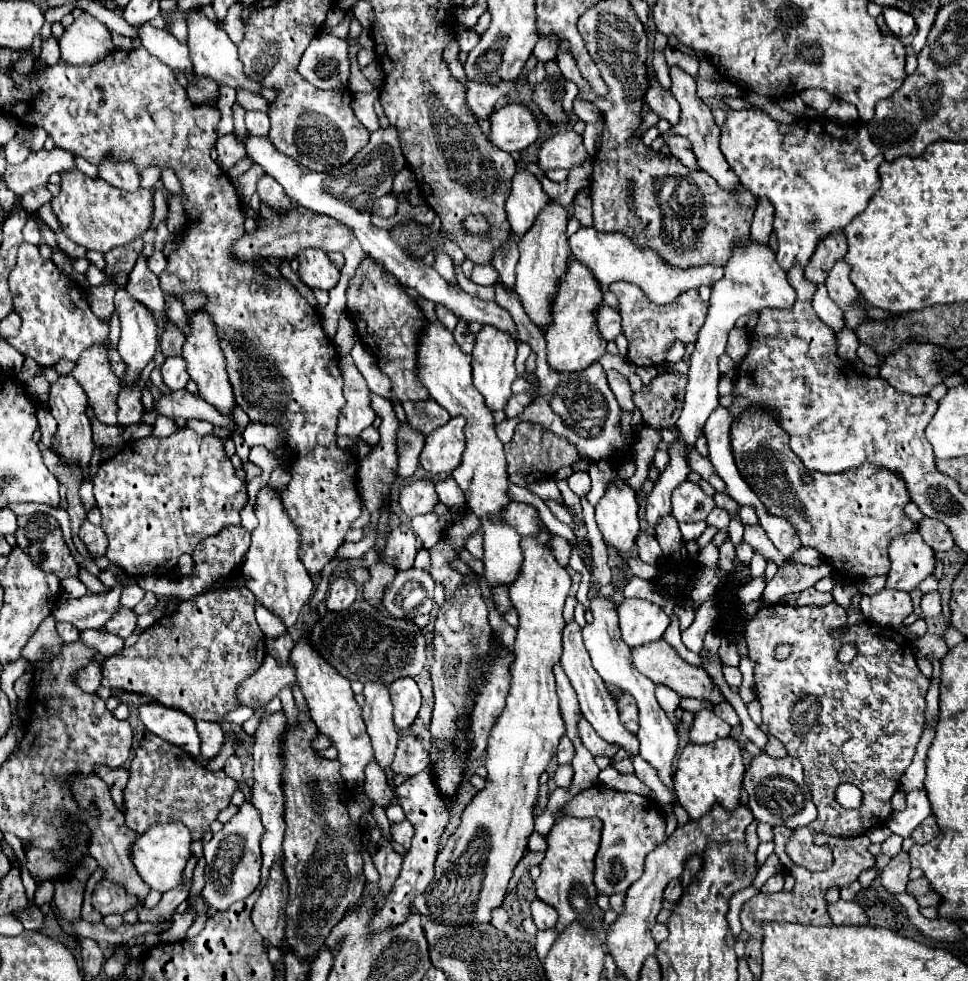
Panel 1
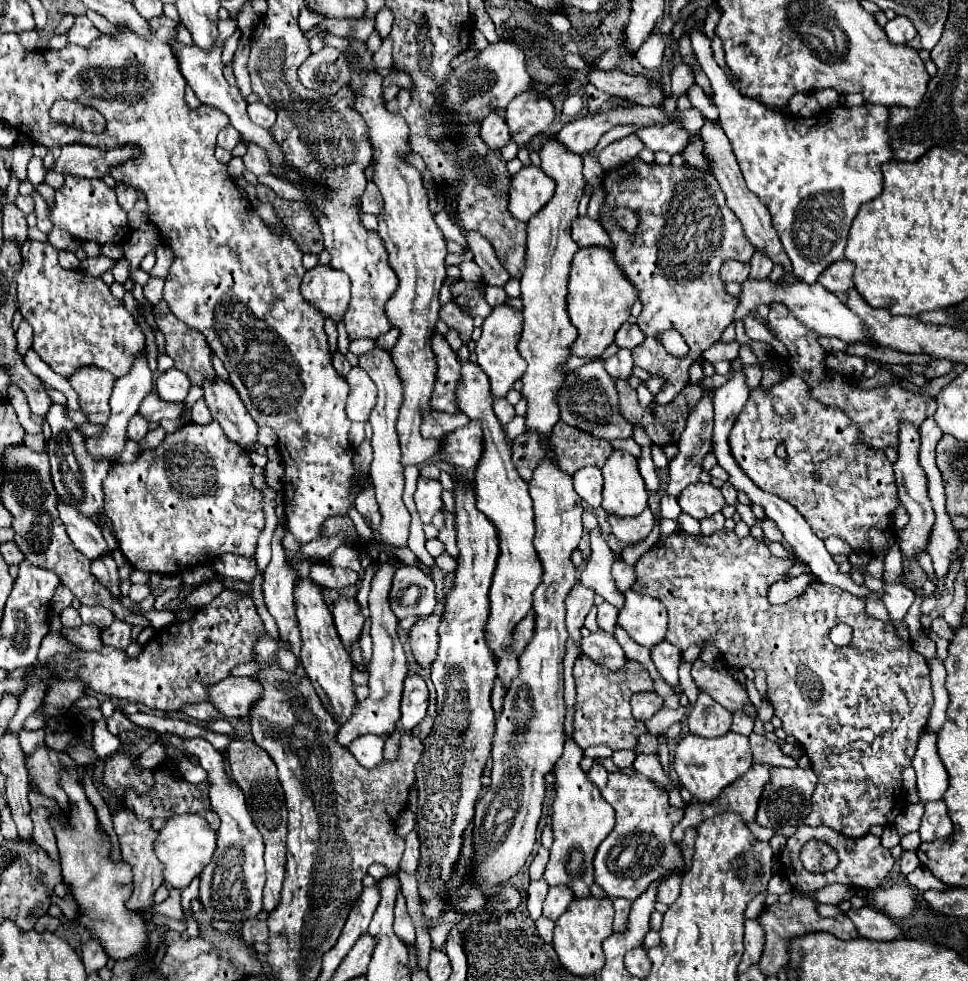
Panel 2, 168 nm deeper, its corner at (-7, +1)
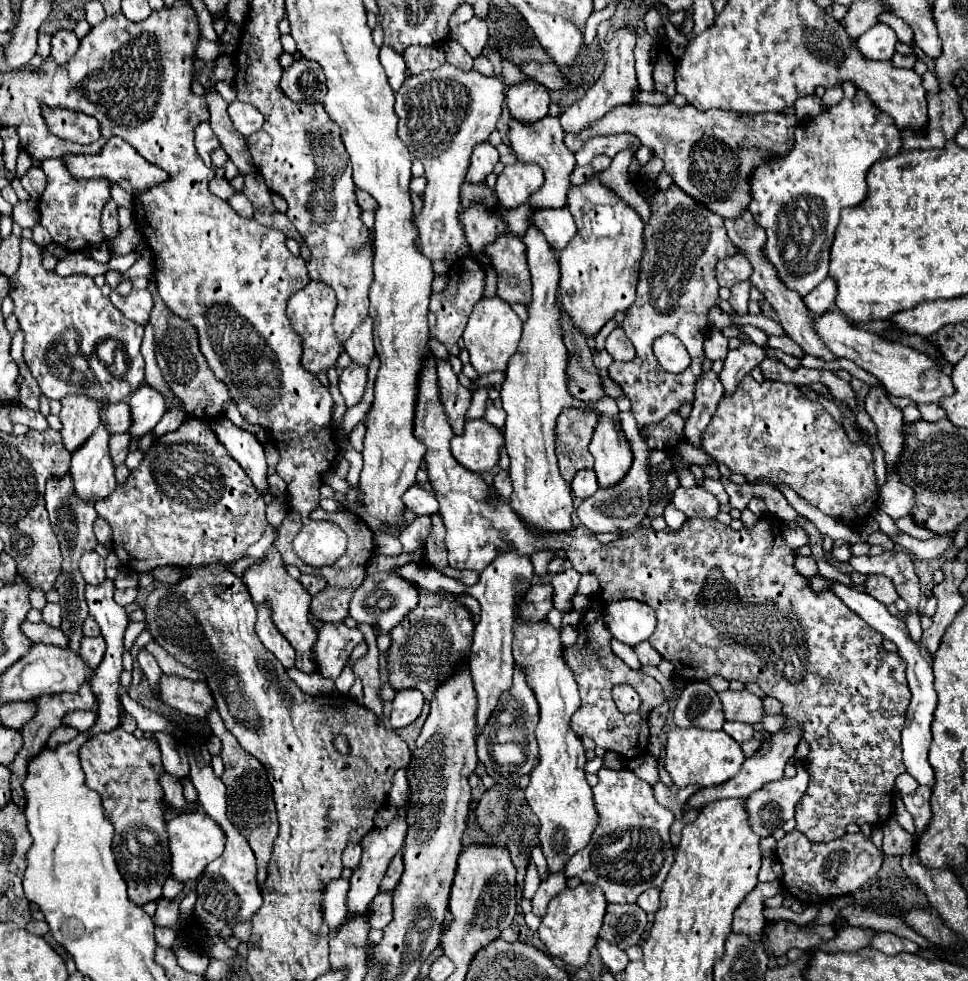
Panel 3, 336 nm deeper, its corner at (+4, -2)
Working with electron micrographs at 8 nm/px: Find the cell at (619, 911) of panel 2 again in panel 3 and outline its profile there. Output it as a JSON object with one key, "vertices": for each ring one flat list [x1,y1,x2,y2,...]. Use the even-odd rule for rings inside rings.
{"vertices":[[608,905,600,939,610,941,620,949,628,949,640,941,646,925,646,913,640,909,640,905]]}

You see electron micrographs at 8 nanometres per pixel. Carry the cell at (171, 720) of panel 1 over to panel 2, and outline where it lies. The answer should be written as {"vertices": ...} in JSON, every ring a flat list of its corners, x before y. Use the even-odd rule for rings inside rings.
{"vertices":[[163,734,163,740,175,746,179,752,189,752,199,758,199,764,207,770,209,782,209,800,211,808,221,818,221,826,217,830,217,850,213,860,201,872,201,888,199,900,203,910,213,920,225,920,233,924,241,924,251,916,257,916,263,910,263,886,265,886,265,864,263,864,263,836,253,824,249,810,245,806,243,790,229,778,221,776,225,772,223,756,215,750,205,738,179,738,173,734]]}

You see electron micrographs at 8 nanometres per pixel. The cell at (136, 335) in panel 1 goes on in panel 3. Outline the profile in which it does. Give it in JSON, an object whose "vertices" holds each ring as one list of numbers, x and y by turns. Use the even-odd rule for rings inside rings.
{"vertices":[[104,423,72,453,70,473,74,479,74,491,80,491,84,499,102,499,116,487,114,463,108,449,110,431]]}

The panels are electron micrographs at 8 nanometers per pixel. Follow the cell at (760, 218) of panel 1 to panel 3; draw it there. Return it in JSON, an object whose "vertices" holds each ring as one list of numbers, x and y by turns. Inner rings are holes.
{"vertices":[[740,281,732,287,732,295,730,295,730,305,734,307,734,311,738,315,746,315,748,313,748,301,750,301,750,281]]}

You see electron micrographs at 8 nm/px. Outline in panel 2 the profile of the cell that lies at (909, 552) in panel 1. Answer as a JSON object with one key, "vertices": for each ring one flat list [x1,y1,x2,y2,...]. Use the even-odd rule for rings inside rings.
{"vertices":[[903,422,899,426,899,446,897,446,897,452,899,452,899,458,895,462,895,482,897,482,897,488,899,488,899,502,901,506,909,512,911,520,909,524,899,532,899,548,901,552,907,556,907,558,915,558,917,552,925,550,927,546,927,540,929,540,929,532,931,532,931,526,935,522,935,514,933,514,933,506,931,506,931,498,927,494,927,476,925,476,925,470,921,468,919,464,919,446,921,446,921,434,919,434,919,428,915,428,913,424,907,424]]}

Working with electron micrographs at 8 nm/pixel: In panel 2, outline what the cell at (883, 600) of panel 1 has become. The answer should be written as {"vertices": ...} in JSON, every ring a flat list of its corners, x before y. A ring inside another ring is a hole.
{"vertices":[[887,582,883,584,883,604,887,606,893,620,901,622,905,612,913,604,913,600,915,600,915,594,907,586,903,586,903,584,887,584]]}

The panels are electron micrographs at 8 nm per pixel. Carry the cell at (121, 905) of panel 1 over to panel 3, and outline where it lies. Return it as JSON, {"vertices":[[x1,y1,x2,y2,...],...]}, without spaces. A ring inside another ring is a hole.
{"vertices":[[116,727,108,733,98,733,92,739,88,739,82,749,80,749,80,761,82,769,86,775,86,785,88,789,96,791,102,799,102,809,104,817,114,825,116,835,114,835,114,855,116,863,120,867,120,873,124,875,128,883,128,897,136,905,144,905,148,901,156,901,162,895,162,885,170,877,170,855,168,855,168,835,166,835,166,825,162,821,162,797,164,791,158,785,158,775,164,771,162,761,160,761,160,749,156,741,148,739,136,739,132,733,126,733,122,727]]}

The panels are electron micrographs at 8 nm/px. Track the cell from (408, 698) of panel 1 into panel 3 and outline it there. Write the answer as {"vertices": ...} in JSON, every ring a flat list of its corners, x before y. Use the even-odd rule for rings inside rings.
{"vertices":[[400,689,392,701,392,715,390,715,392,729,410,725,420,715,422,705,424,705,424,695,420,695,420,691]]}

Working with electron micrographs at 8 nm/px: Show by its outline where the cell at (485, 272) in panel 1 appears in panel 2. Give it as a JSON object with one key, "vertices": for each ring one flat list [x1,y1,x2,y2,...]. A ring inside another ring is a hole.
{"vertices":[[473,260,463,262,459,268,461,268,461,278,465,278,467,282,481,282,481,268]]}

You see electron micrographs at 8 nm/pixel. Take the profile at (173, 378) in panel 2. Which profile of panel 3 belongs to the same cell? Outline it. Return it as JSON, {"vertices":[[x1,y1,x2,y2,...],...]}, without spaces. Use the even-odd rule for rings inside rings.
{"vertices":[[146,383,132,393,128,403,132,407,132,419,134,419,132,427,128,429,132,437,142,437,148,431,152,431,168,407,164,395]]}

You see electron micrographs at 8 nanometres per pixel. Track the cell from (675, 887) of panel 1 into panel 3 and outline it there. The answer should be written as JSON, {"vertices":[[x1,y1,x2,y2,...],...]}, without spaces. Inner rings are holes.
{"vertices":[[648,889,644,891,636,901,646,913,656,913,660,907,660,889]]}

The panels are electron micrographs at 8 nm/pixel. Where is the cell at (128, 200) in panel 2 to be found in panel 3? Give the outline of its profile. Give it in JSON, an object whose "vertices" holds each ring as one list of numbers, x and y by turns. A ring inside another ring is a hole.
{"vertices":[[110,199,104,205,104,211,102,211,102,227,104,227,106,239,112,239,112,237,118,235,118,205,116,205,114,199]]}

